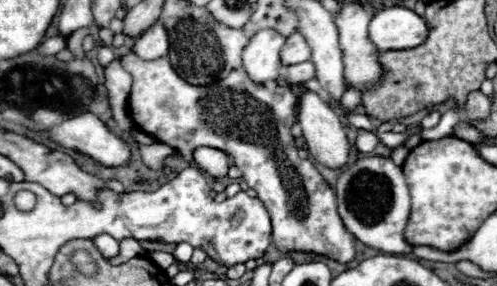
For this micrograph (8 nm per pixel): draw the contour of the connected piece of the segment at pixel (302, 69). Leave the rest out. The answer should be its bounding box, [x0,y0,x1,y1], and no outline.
[287,61,315,85]

